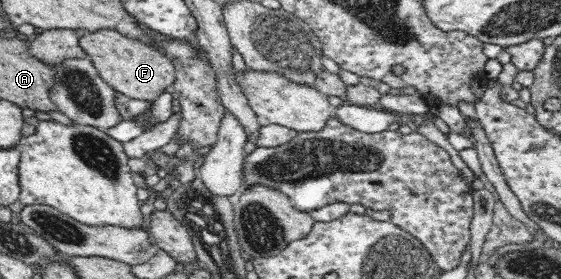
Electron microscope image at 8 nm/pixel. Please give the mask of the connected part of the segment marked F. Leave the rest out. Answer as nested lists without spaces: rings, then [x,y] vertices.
[[[114,30],[87,32],[79,40],[79,45],[88,54],[99,76],[117,92],[133,100],[153,103],[169,86],[175,85],[176,69],[164,54],[138,40],[129,40]]]

